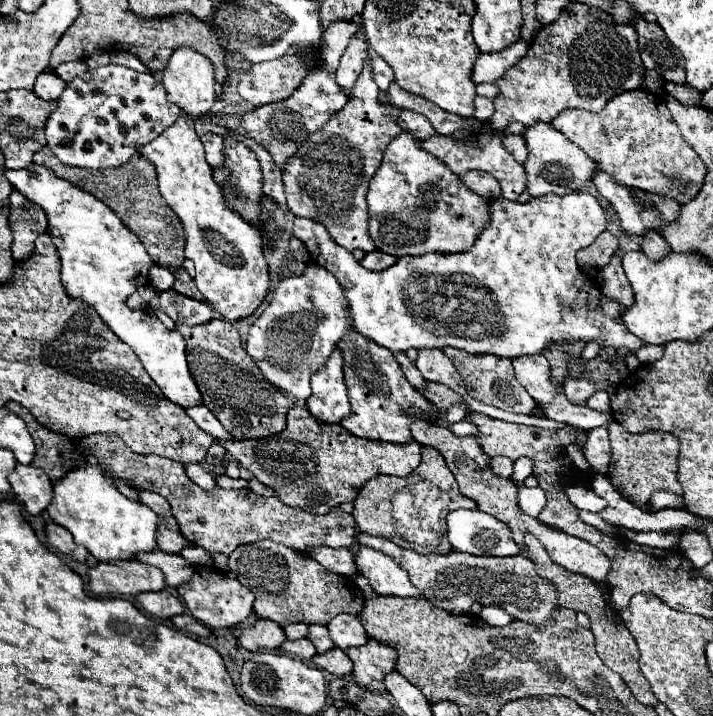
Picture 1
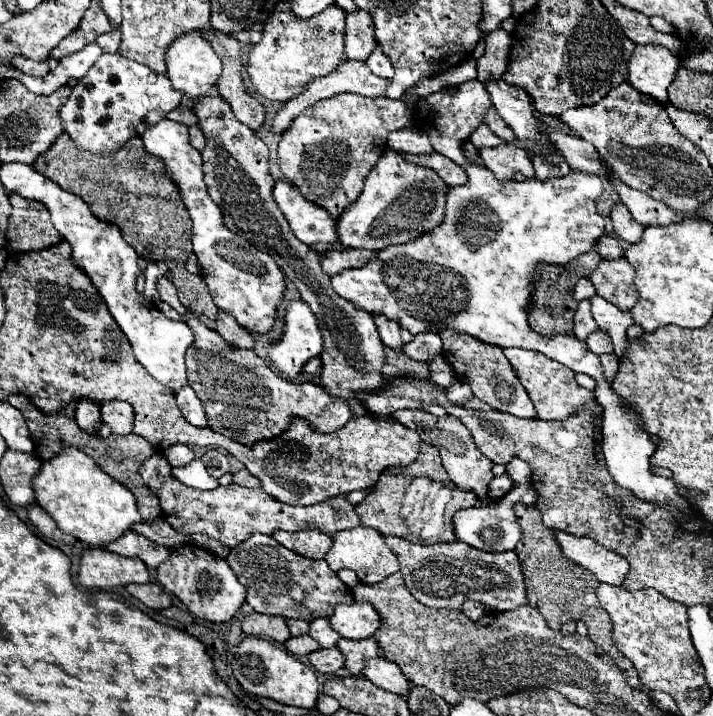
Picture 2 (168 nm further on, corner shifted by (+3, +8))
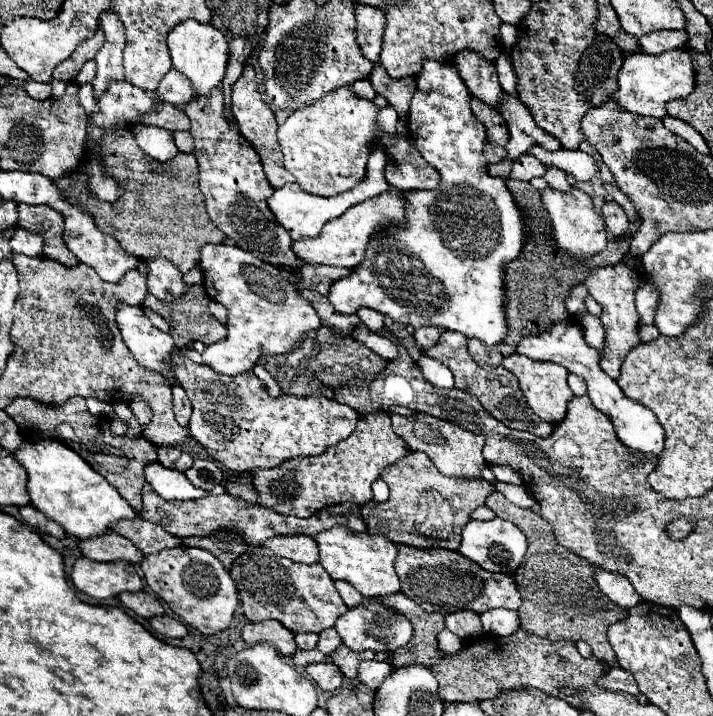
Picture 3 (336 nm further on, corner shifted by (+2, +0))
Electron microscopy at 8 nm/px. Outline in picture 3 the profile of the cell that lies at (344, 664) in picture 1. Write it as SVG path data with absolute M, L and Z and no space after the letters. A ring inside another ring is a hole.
M321 662L321 664L309 664L305 668L307 676L325 692L333 692L341 686L343 674L333 662Z

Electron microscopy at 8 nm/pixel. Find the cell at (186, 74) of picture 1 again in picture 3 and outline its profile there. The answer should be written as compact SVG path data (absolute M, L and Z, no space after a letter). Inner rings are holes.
M185 20L177 24L173 32L169 32L167 44L169 44L173 68L191 80L195 94L209 94L213 88L221 84L229 60L229 46L223 32L219 32L215 26L201 24L197 20Z

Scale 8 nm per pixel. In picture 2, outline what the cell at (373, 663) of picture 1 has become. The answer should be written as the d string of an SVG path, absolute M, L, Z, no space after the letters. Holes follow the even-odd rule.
M340 638L336 646L342 650L342 654L346 658L346 668L354 676L362 674L366 660L380 656L380 644L376 642L376 638L366 638L366 640L358 640L358 642L348 640L348 638Z

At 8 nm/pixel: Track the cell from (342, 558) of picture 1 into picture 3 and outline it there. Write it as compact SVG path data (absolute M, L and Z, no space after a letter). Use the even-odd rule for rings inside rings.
M273 536L265 540L261 546L273 550L277 556L289 558L293 562L315 564L319 560L319 548L313 538L307 536Z

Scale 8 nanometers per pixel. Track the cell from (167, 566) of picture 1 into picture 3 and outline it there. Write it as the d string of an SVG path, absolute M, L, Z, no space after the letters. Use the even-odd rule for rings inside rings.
M107 530L103 536L93 536L93 540L79 540L77 542L83 556L97 560L97 562L115 562L115 560L127 560L133 564L139 564L143 560L143 554L137 552L137 548L131 544L131 540Z

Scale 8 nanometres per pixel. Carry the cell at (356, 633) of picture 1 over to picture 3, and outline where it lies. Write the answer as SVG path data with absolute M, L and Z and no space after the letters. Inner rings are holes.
M379 602L379 612L369 610L365 604L349 608L343 616L339 616L337 624L335 624L341 640L345 646L349 646L355 652L363 652L363 650L373 650L373 652L383 652L383 654L393 654L397 648L401 648L403 644L407 644L413 636L413 624L399 614L397 610L385 606Z

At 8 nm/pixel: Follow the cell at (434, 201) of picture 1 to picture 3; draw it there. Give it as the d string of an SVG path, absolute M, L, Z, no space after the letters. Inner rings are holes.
M389 190L389 192L383 192L383 194L379 194L371 200L365 200L361 204L349 208L339 218L329 220L323 226L319 236L293 240L291 248L293 248L295 256L299 260L307 262L307 264L327 264L327 266L339 266L339 268L355 268L363 260L369 238L385 226L403 224L403 218L405 218L403 194L399 190Z

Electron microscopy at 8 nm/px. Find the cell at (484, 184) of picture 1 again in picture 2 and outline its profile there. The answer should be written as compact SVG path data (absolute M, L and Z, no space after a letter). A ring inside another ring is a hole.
M404 154L406 160L422 166L430 166L438 172L438 176L450 184L450 186L462 186L466 184L466 170L460 164L454 164L452 160L446 160L442 154L426 154L426 156L414 156L414 154Z

